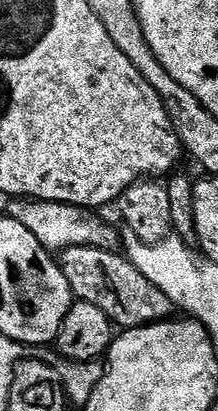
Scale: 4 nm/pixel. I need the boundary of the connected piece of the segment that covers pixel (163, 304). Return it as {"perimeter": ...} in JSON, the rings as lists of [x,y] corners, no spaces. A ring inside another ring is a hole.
{"perimeter":[[[76,245],[66,247],[60,253],[60,266],[64,277],[68,277],[70,292],[75,300],[97,305],[108,313],[111,323],[122,329],[142,327],[145,323],[161,323],[171,318],[174,303],[126,260],[118,251],[105,251],[99,247]]]}

